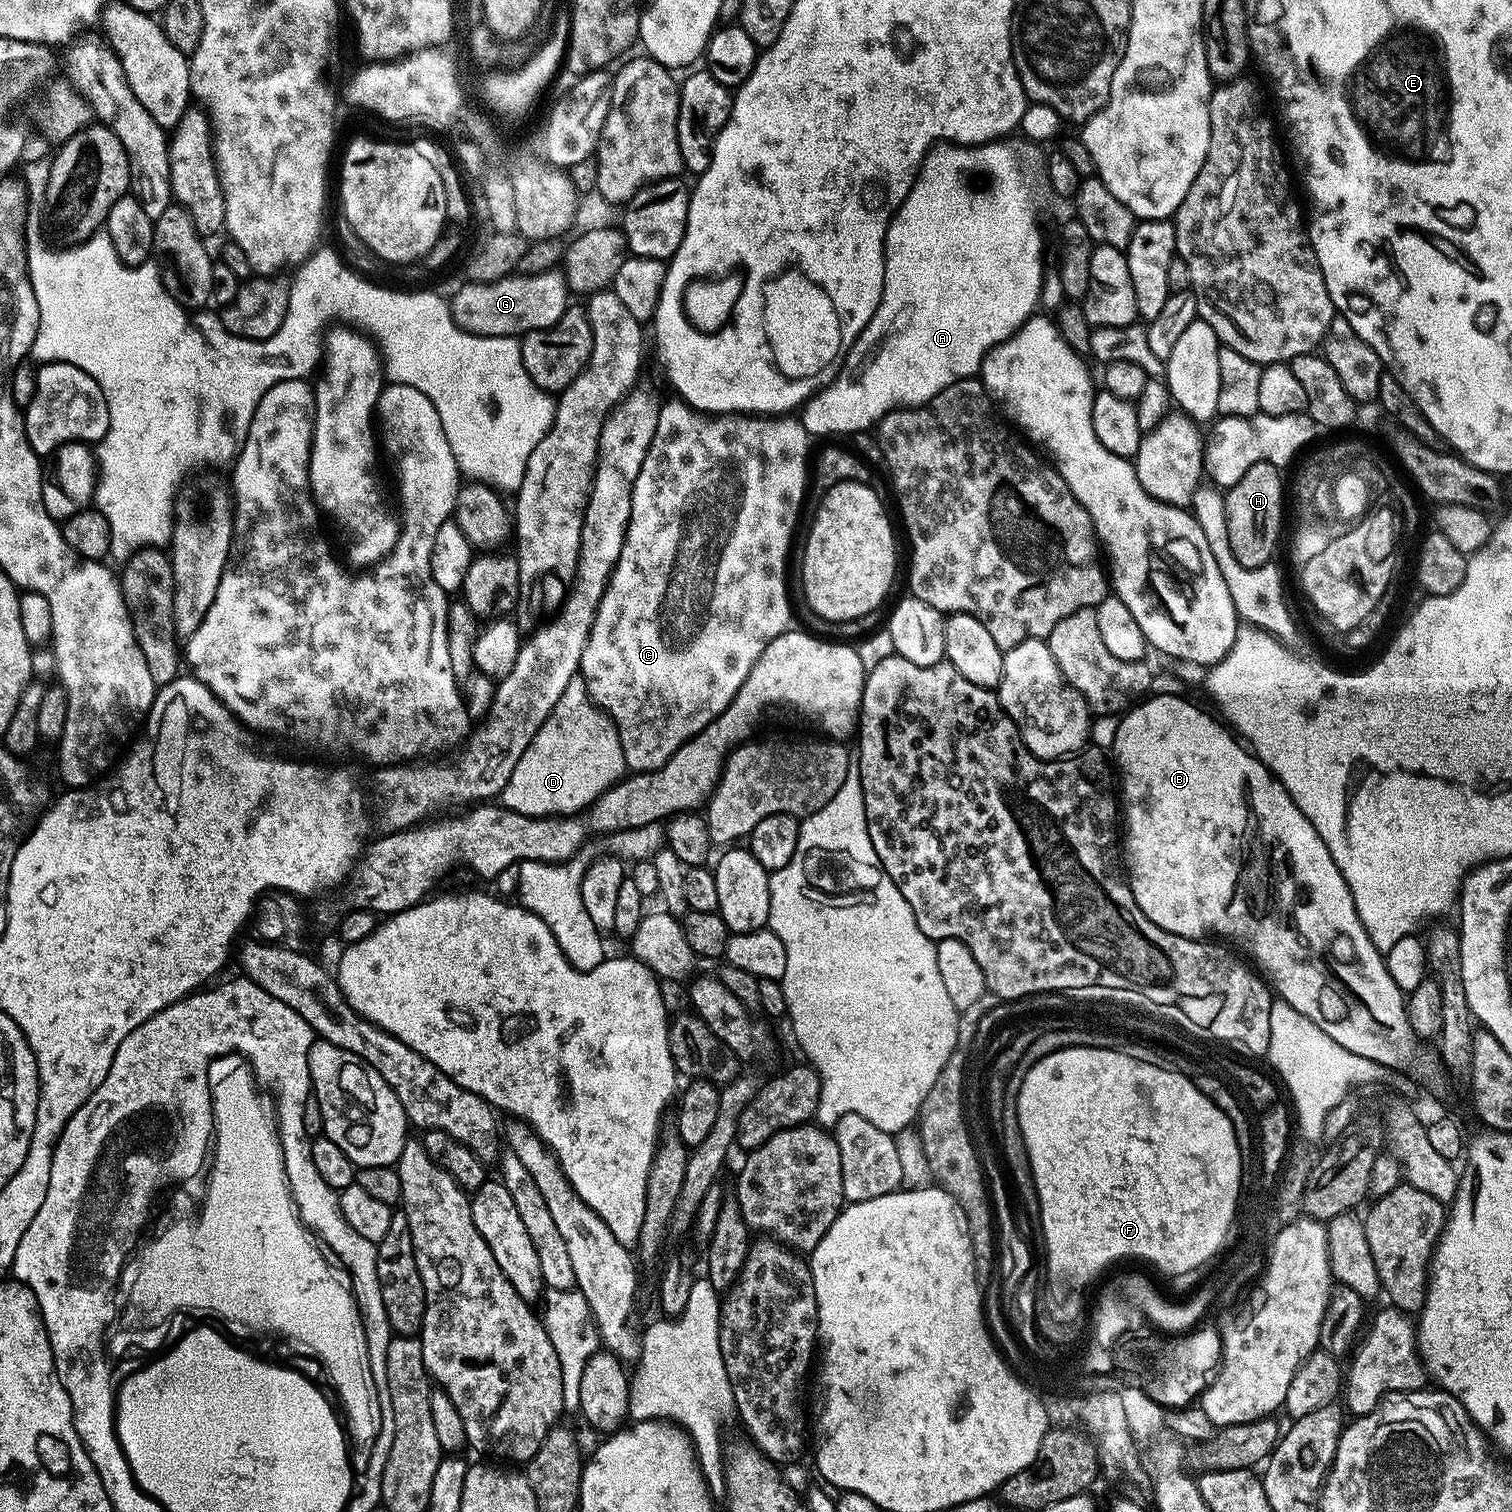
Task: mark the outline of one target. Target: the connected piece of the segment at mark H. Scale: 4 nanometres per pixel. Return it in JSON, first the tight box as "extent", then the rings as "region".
{"extent":[1224,462,1286,568],"region":[[[1266,462],[1252,464],[1236,485],[1224,492],[1224,513],[1226,514],[1226,534],[1230,538],[1230,550],[1234,550],[1234,558],[1247,568],[1262,568],[1276,552],[1276,543],[1280,540],[1280,519],[1286,512],[1286,480],[1280,477],[1281,469]]]}

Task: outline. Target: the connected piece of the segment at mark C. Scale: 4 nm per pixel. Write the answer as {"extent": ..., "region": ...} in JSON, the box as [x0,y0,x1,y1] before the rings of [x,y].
{"extent":[579,398,810,772],"region":[[[679,398],[661,403],[658,414],[658,430],[654,430],[654,442],[646,450],[646,462],[638,470],[638,482],[634,482],[630,522],[622,546],[622,554],[608,577],[608,585],[602,594],[602,602],[596,608],[588,641],[582,650],[579,675],[586,682],[588,693],[597,708],[604,709],[616,724],[618,738],[622,742],[625,769],[637,772],[656,772],[690,738],[694,738],[710,721],[718,718],[732,705],[742,682],[750,674],[754,662],[782,633],[789,631],[788,619],[793,619],[789,604],[786,565],[789,549],[797,531],[796,519],[800,516],[800,503],[804,500],[804,487],[810,484],[810,437],[799,419],[788,414],[709,414],[699,412],[691,404]]]}

